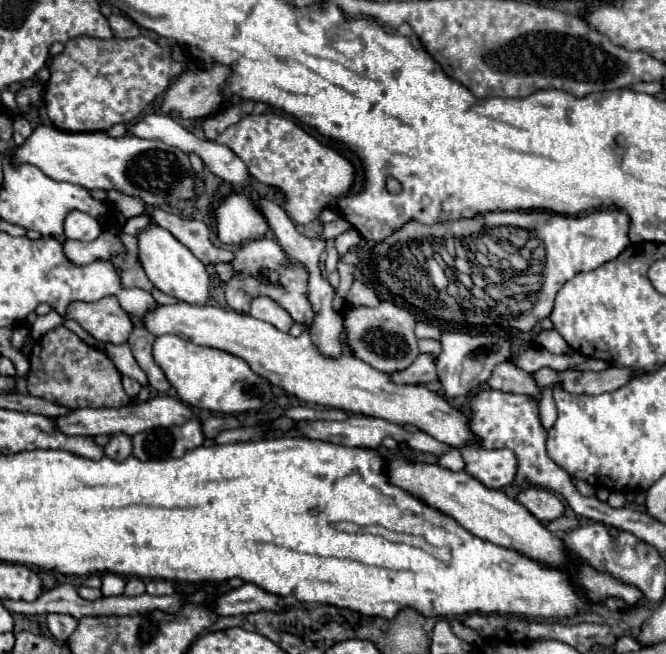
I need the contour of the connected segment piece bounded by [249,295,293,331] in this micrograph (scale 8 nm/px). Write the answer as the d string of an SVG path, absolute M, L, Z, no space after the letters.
M255 297L251 301L251 317L261 319L265 323L275 325L279 331L289 331L293 325L291 315L287 315L287 311L283 311L283 307L279 307L279 303L275 303L273 299L267 297Z

